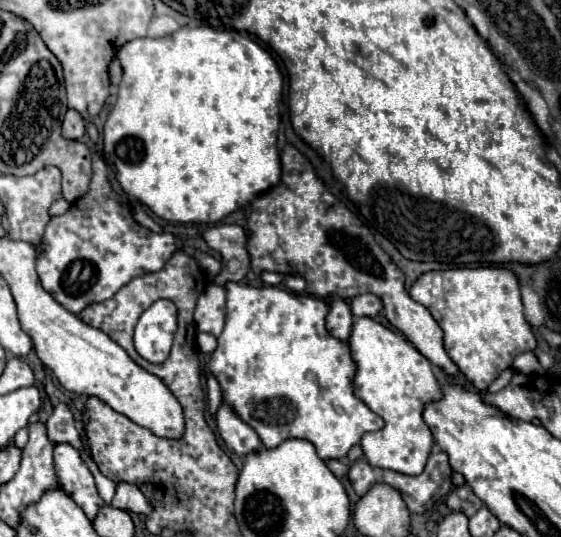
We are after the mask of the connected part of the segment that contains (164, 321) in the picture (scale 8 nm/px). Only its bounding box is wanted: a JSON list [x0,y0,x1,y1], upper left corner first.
[134,300,178,364]

